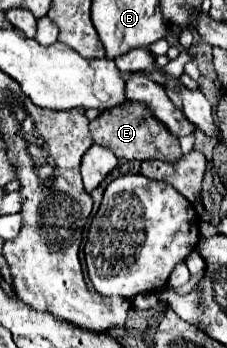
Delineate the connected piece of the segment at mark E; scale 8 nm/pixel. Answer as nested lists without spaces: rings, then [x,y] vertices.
[[[128,101],[124,107],[118,109],[108,109],[102,111],[94,121],[90,121],[90,133],[94,143],[108,147],[112,153],[116,153],[116,157],[124,157],[124,159],[138,159],[138,161],[146,161],[146,159],[158,159],[164,163],[174,163],[182,157],[178,139],[166,129],[166,125],[158,123],[156,117],[152,117],[152,113],[146,109],[146,105],[142,103],[132,103]]]

